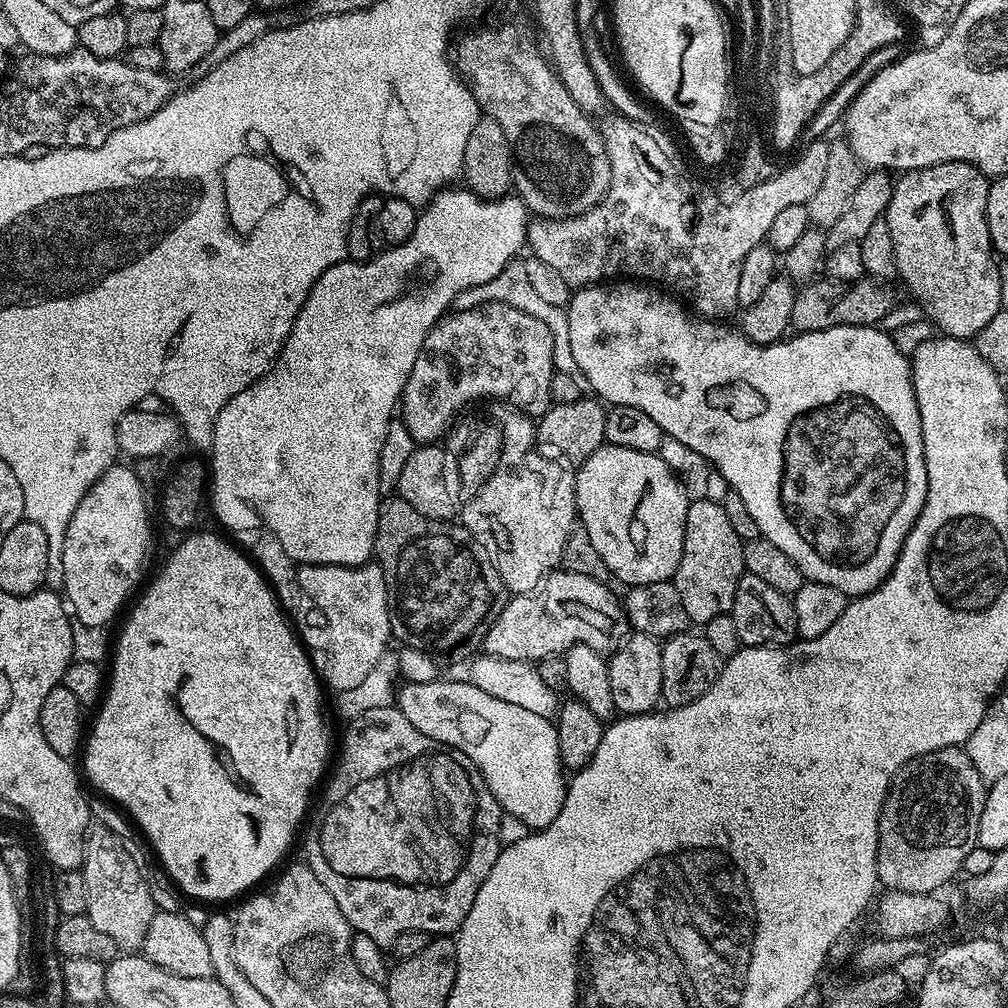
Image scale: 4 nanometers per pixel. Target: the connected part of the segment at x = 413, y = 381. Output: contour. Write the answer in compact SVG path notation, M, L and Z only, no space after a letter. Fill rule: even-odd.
M497 300L489 304L476 304L473 308L460 308L445 315L430 330L414 362L414 370L410 370L410 378L406 378L398 412L406 430L420 446L435 445L453 427L452 419L475 400L496 400L492 402L513 404L514 407L529 412L533 418L539 418L553 405L550 398L550 378L555 366L552 332L546 322L538 322L534 314L514 310L514 306L506 306Z

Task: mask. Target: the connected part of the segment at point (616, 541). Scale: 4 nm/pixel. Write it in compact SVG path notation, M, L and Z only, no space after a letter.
M605 442L575 469L575 474L578 522L586 526L586 534L590 534L590 542L594 542L609 573L613 577L617 576L624 586L672 580L682 558L690 501L684 493L680 477L670 470L667 459L654 452L626 450L626 446L614 446Z

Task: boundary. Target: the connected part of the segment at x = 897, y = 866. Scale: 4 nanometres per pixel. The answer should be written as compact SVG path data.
M963 747L943 748L942 750L934 750L930 754L922 754L918 758L914 758L906 766L902 766L898 770L896 777L892 779L892 784L888 787L888 797L884 799L884 805L880 811L880 829L878 830L878 854L876 855L876 879L885 889L894 892L926 892L935 893L936 888L940 888L943 884L948 884L957 875L961 875L964 859L966 854L970 854L970 850L977 847L976 831L978 830L978 822L982 818L982 806L984 805L984 797L986 795L986 782L978 774L978 770L974 770L974 762L970 762L967 751Z

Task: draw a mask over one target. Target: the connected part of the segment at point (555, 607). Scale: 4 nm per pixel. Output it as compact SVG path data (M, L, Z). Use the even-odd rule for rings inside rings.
M567 570L549 572L544 577L544 583L536 591L513 595L512 601L501 612L499 609L495 613L494 619L483 633L483 636L485 635L483 651L489 656L529 662L539 662L545 660L547 656L563 656L575 644L585 644L601 654L611 653L619 648L625 637L629 635L630 625L621 597L615 596L607 588L608 586L605 581L586 578L586 574L574 574Z

